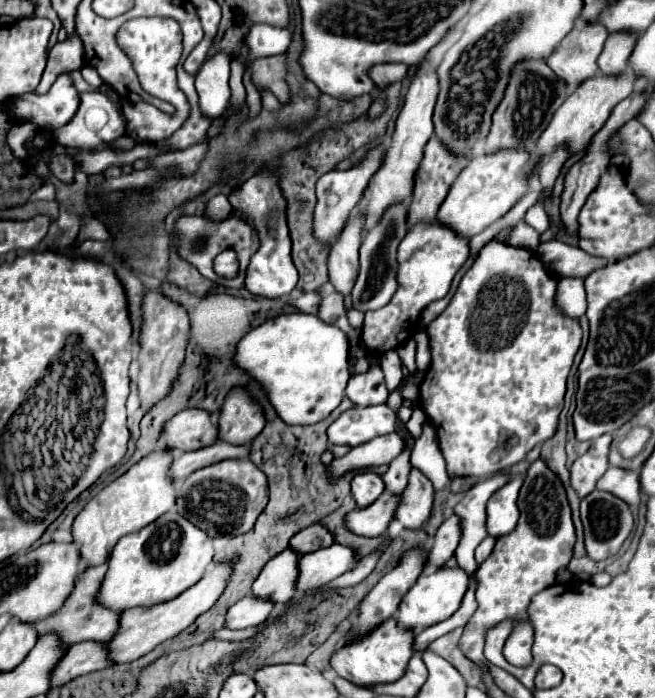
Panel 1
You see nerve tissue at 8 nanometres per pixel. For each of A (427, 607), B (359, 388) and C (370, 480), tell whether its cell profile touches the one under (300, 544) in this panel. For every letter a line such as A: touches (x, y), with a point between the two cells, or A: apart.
A: apart
B: apart
C: apart

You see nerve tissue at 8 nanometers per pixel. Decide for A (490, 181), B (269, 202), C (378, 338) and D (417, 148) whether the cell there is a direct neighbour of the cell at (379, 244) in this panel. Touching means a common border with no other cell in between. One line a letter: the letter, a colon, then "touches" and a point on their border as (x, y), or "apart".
A: apart
B: apart
C: touches (395, 276)
D: touches (388, 209)

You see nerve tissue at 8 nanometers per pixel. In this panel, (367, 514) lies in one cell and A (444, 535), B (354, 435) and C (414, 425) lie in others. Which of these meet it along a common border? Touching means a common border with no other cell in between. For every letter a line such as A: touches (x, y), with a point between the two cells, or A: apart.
A: apart
B: apart
C: apart

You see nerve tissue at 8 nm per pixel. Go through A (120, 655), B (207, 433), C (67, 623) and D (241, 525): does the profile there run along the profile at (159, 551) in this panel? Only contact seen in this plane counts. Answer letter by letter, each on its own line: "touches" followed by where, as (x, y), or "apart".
A: touches (171, 598)
B: apart
C: touches (97, 592)
D: touches (193, 524)

